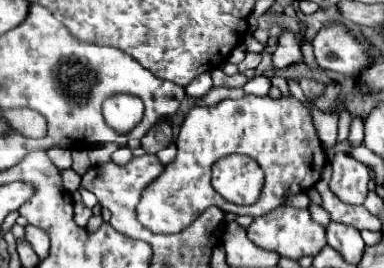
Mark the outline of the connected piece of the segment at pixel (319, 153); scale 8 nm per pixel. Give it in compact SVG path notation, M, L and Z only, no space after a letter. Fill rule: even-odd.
M244 95L238 101L226 99L214 107L194 107L180 127L176 147L176 159L166 165L164 173L142 193L142 201L138 205L138 221L154 233L178 233L210 205L234 215L262 217L264 213L284 205L290 193L304 193L314 187L328 163L314 127L312 107L302 105L292 95L280 99ZM230 153L254 157L264 169L264 191L260 201L250 207L238 207L224 201L224 197L220 197L210 185L212 163Z

